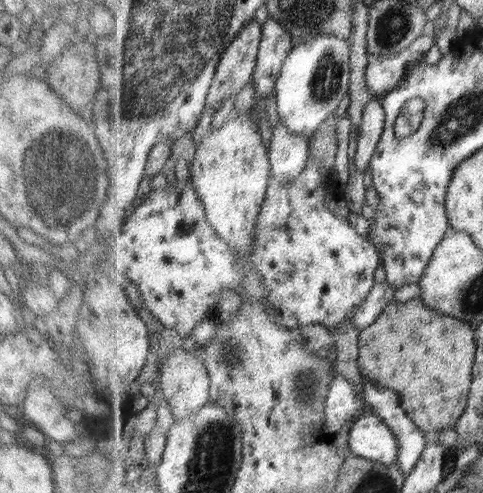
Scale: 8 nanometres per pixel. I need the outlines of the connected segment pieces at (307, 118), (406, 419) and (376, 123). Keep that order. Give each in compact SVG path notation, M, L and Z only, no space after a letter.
M323 33L302 40L289 53L275 94L279 119L290 132L306 136L310 141L323 123L333 119L337 106L349 95L351 56L350 40Z
M363 375L363 391L365 404L376 412L377 416L392 429L400 444L400 455L397 466L406 474L412 474L415 465L427 446L427 436L407 414L399 400L399 394L393 390L385 390L375 386L371 379Z
M374 95L372 102L363 113L363 120L360 124L360 132L357 136L356 153L353 165L359 172L364 173L370 169L371 159L375 154L377 145L382 139L385 126L385 117L389 108L384 106L382 102L378 102Z

